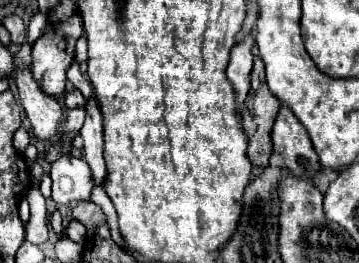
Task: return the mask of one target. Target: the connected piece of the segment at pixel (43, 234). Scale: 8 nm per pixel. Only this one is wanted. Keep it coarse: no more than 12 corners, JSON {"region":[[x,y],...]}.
{"region":[[31,190],[27,240],[41,244],[49,236],[45,198]]}

